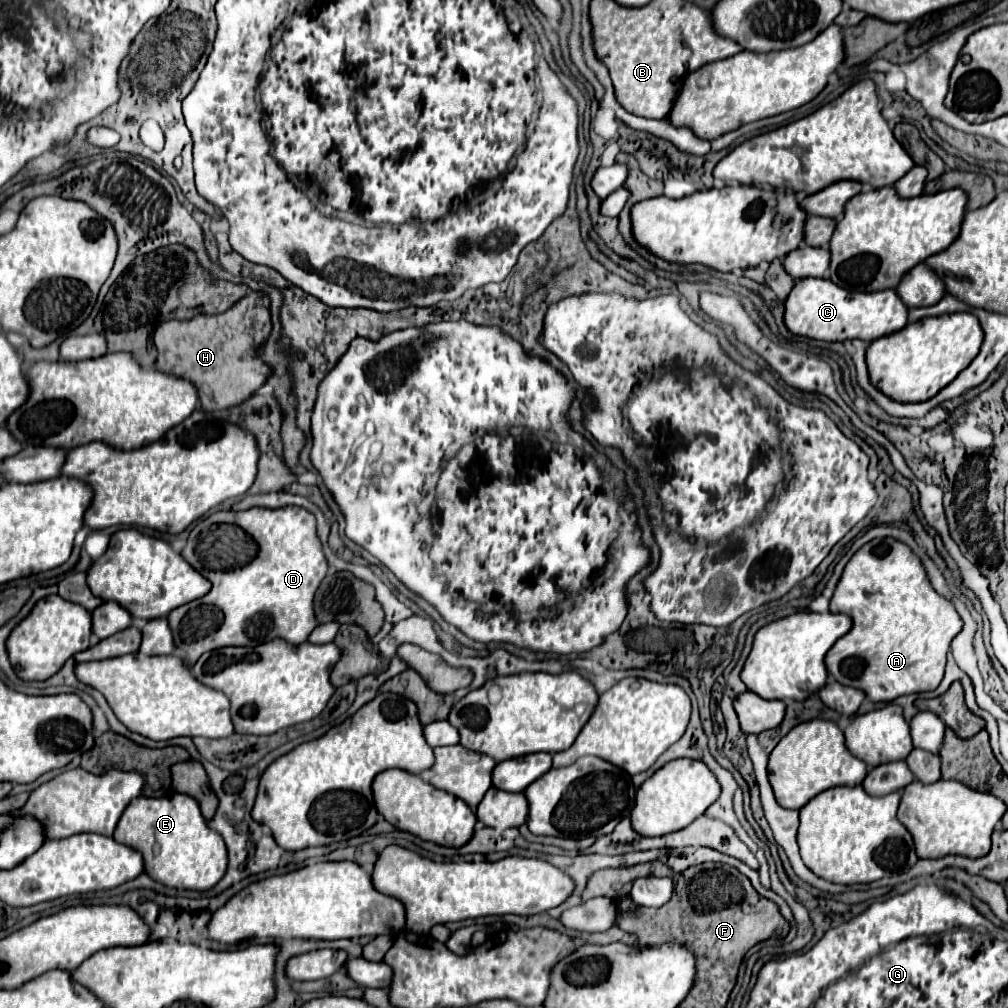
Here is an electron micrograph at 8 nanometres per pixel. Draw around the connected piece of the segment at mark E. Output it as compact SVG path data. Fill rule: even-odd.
M175 792L163 798L135 798L129 808L125 808L113 838L139 850L145 858L145 872L165 886L203 892L225 876L225 842L219 832L207 826L197 800L191 796Z

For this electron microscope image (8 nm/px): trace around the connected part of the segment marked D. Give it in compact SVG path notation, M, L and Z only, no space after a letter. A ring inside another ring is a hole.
M283 506L277 510L251 508L245 512L215 512L193 526L181 554L213 584L209 594L169 614L175 646L185 654L189 666L195 664L203 652L225 646L257 646L273 638L303 644L309 640L313 628L317 628L313 598L327 574L327 558L317 534L317 520L305 508Z

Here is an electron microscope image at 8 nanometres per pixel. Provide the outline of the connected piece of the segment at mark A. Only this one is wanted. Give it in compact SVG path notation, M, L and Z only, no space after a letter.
M895 538L871 540L853 554L831 598L831 610L847 612L853 618L853 628L837 640L829 650L829 656L825 656L827 670L837 682L863 690L873 702L891 702L905 694L935 690L945 674L949 644L963 628L955 604L935 592L919 556Z

